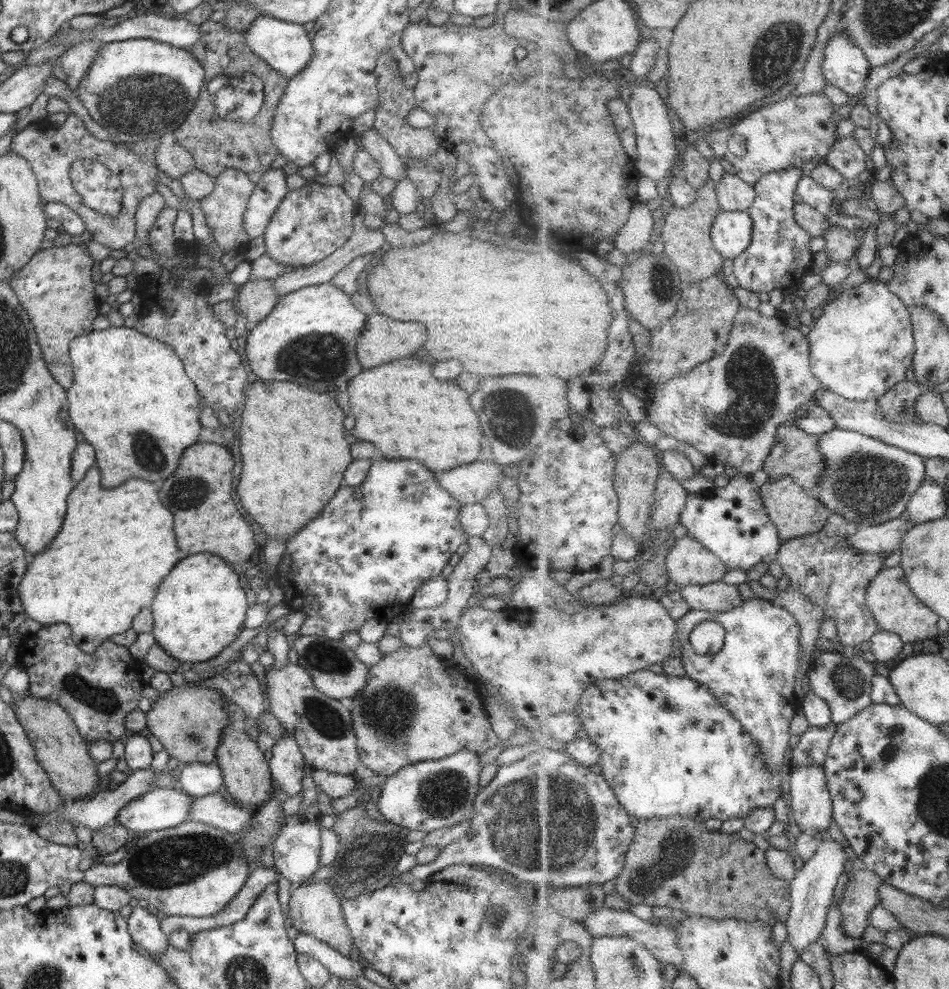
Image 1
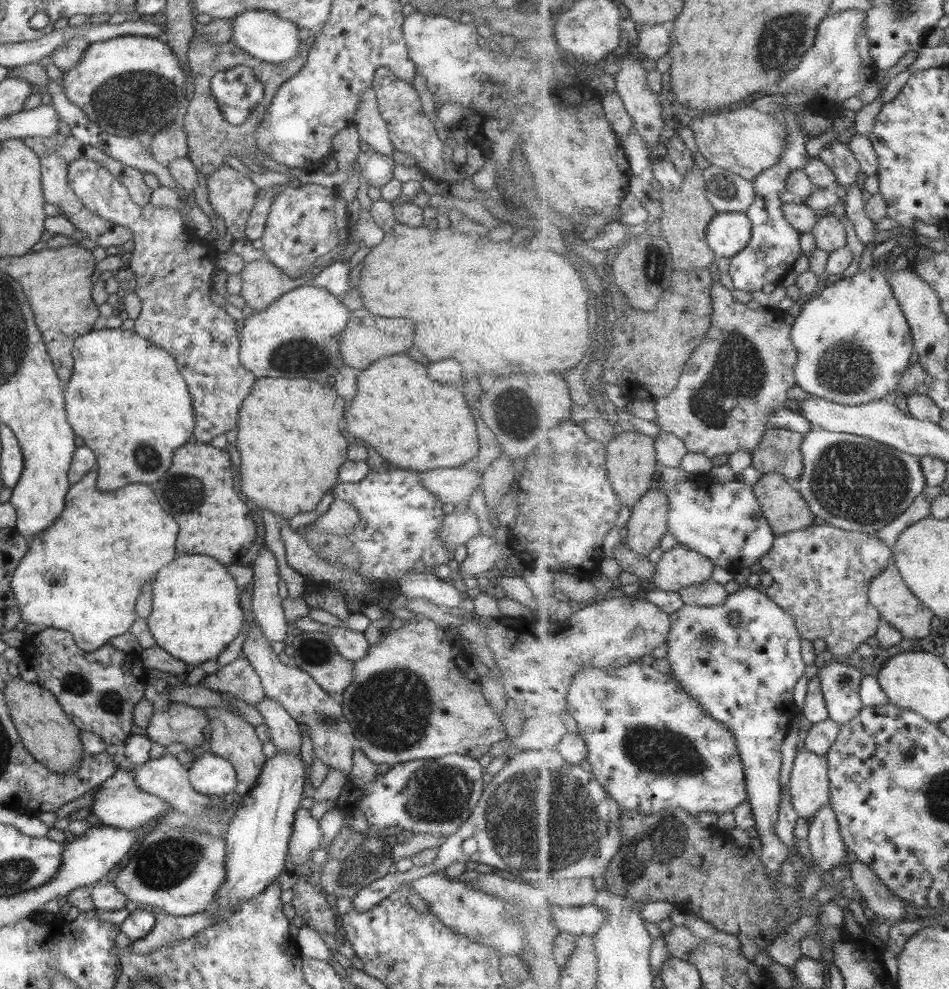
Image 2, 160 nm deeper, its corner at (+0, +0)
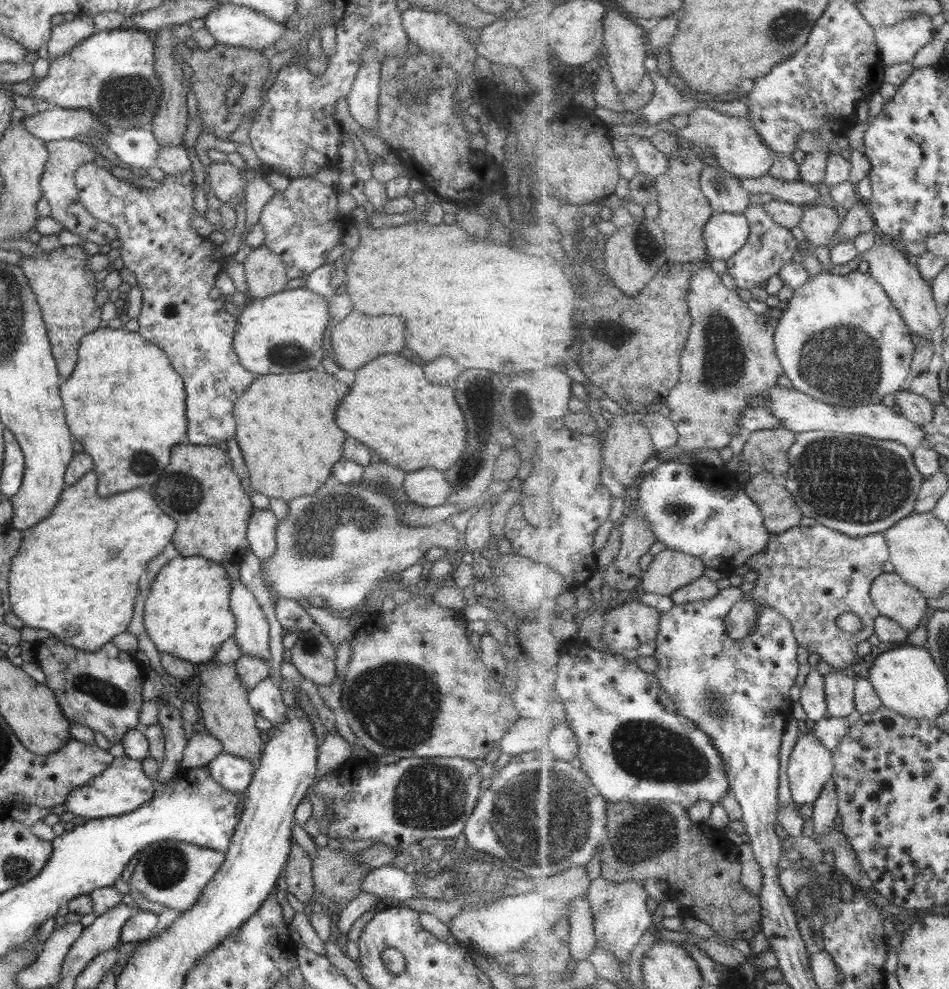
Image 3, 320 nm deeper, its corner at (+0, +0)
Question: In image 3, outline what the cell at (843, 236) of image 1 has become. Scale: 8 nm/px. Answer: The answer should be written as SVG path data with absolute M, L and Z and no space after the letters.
M804 205L804 218L800 228L807 240L813 246L829 246L839 244L838 230L842 219L839 218L834 207L824 205Z

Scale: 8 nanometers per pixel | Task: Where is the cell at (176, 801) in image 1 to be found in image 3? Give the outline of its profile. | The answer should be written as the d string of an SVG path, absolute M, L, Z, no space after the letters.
M128 756L113 757L109 766L97 776L93 776L83 787L67 793L65 798L65 811L74 817L83 817L86 820L124 816L141 804L149 802L153 796L155 784L145 776L142 764Z

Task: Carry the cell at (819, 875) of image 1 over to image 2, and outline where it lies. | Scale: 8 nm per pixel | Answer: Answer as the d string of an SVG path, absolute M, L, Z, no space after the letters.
M825 804L825 808L821 808L812 820L808 842L813 862L820 870L832 875L835 868L846 864L848 847L840 834L840 825L830 804Z

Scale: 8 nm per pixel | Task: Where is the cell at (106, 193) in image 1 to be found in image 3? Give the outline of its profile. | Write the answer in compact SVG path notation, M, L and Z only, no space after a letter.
M92 161L78 166L74 172L74 183L78 190L78 199L85 210L93 218L116 230L121 262L135 275L137 287L142 294L136 334L167 355L173 371L183 382L187 443L217 447L220 441L226 442L227 439L234 438L234 400L245 392L257 376L244 370L233 351L236 318L224 311L222 298L211 300L207 297L215 282L215 275L223 269L226 255L222 248L197 234L191 223L191 215L195 211L193 188L196 186L192 169L179 174L164 175L155 188L140 188L119 180L112 170L98 167Z

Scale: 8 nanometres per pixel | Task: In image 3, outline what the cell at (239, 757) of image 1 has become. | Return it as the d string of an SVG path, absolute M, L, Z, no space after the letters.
M210 661L199 663L199 681L194 695L196 708L201 710L205 732L213 735L222 746L223 753L229 753L247 760L257 761L261 756L263 744L259 731L255 727L254 712L249 706L246 690L238 677L235 662L233 664Z

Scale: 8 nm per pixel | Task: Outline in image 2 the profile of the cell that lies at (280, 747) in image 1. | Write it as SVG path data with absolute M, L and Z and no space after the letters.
M261 697L254 707L262 716L263 723L268 728L270 741L276 750L299 755L301 735L296 720L293 720L280 704L269 697Z

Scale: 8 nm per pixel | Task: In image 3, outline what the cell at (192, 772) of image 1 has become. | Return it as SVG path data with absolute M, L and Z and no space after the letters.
M221 752L205 767L212 780L225 788L225 791L241 793L246 791L251 782L256 765L256 761Z

